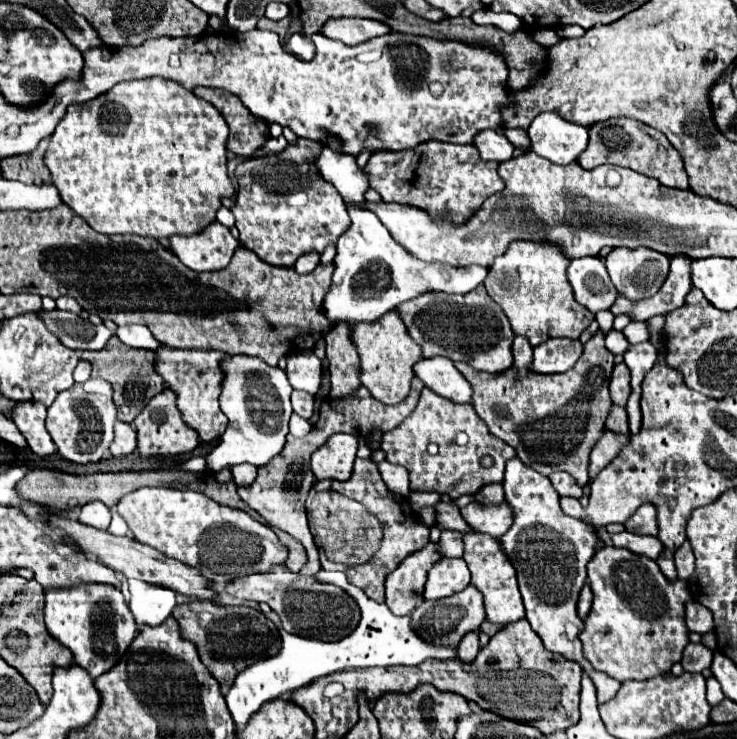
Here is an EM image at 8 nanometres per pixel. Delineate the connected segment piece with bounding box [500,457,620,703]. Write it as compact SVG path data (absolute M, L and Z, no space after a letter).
M518 457L506 461L504 491L506 501L516 511L516 517L510 531L500 537L500 543L518 571L518 585L526 607L526 619L548 651L566 655L568 659L580 663L590 679L594 679L598 703L606 703L618 693L620 681L594 671L590 663L586 663L582 655L582 643L578 639L582 631L582 619L576 613L576 601L582 585L586 583L586 563L594 557L596 533L580 519L570 519L566 513L562 513L558 503L560 497L550 479L526 467Z

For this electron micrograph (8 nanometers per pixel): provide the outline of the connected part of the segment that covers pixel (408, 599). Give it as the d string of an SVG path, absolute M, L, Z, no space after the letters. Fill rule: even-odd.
M428 543L422 551L406 557L386 579L386 605L390 607L390 611L394 615L408 615L412 613L422 601L422 593L424 593L424 583L426 583L426 575L430 571L430 567L440 559L438 551L436 551L438 543Z

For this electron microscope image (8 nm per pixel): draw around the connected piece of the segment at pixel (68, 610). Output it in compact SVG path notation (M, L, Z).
M84 583L66 591L46 591L44 615L48 633L72 651L74 663L88 671L92 679L110 671L136 637L136 623L122 591L110 585Z

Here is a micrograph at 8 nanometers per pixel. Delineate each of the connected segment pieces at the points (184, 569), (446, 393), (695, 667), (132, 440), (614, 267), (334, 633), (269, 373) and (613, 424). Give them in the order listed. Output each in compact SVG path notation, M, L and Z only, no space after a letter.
M50 515L48 519L50 519L52 525L62 527L72 539L76 539L76 543L80 545L80 549L84 553L94 555L100 563L104 563L110 569L122 573L124 577L134 577L134 579L140 579L140 581L146 581L146 583L152 583L152 585L160 585L160 587L176 591L176 593L182 593L186 597L196 597L196 599L202 599L202 601L216 601L218 599L214 589L204 579L204 575L200 575L198 569L188 567L188 565L184 565L184 563L180 563L176 559L170 559L170 557L162 555L160 551L138 543L132 537L116 537L116 535L112 535L108 531L100 531L100 529L88 527L88 525L80 523L80 521L74 521L74 519L64 517L64 515Z
M442 357L422 359L416 363L414 371L416 377L440 397L446 397L454 403L470 403L472 387L450 359Z
M690 643L690 645L684 649L684 657L682 657L682 667L684 667L684 671L700 673L700 671L708 669L710 663L712 663L712 651L710 651L708 647Z
M116 423L114 427L114 441L110 445L112 457L130 455L136 449L136 431L132 423Z
M614 247L606 257L612 283L628 299L654 295L668 275L668 265L670 257L658 255L658 251L650 251L648 247Z
M280 565L266 573L254 573L230 581L226 585L226 593L256 603L268 603L280 615L288 633L298 633L306 639L346 639L346 635L354 635L354 627L358 627L362 619L362 609L344 589L336 585L324 585L314 577L292 573Z
M232 355L222 363L226 367L226 379L220 395L222 413L230 419L222 435L222 441L206 457L210 471L220 471L238 463L250 463L256 467L268 465L276 457L288 435L288 419L292 415L290 393L292 387L282 369L260 363L248 355Z
M614 405L610 409L610 419L606 419L606 429L614 431L614 433L622 433L628 435L628 417L626 417L626 409Z

